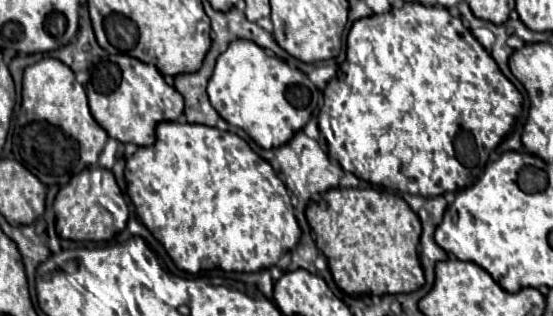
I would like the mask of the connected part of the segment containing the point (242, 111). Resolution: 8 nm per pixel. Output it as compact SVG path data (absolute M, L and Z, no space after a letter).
M234 40L228 50L220 54L208 82L208 96L216 112L228 124L242 128L264 150L288 142L296 130L306 126L316 110L314 84L308 76L282 60L268 56L250 40Z

